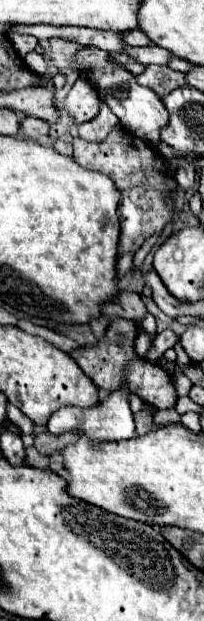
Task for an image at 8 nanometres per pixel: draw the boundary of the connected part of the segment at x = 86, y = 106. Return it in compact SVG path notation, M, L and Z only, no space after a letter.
M84 78L76 80L76 84L72 86L72 90L68 92L68 96L62 102L56 102L56 108L70 114L76 124L88 122L98 114L98 94L92 88L90 82L86 82Z

